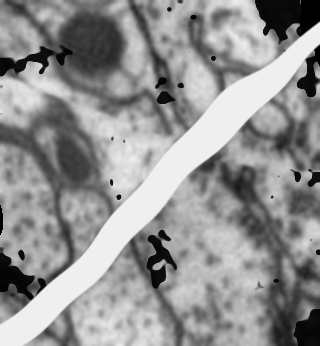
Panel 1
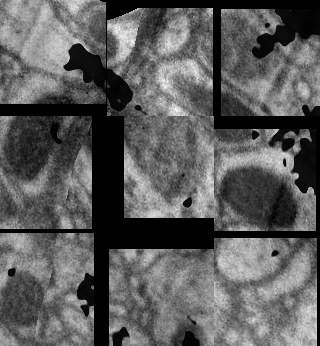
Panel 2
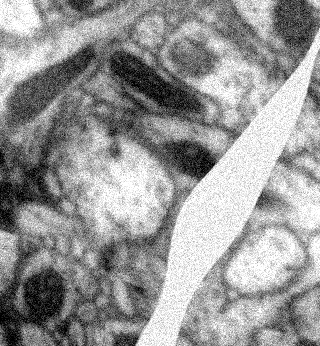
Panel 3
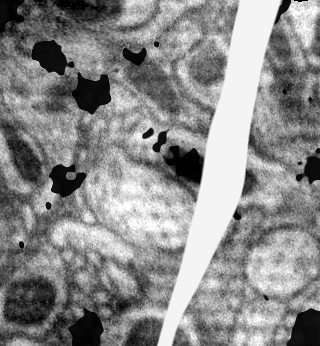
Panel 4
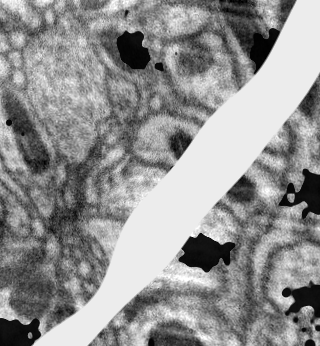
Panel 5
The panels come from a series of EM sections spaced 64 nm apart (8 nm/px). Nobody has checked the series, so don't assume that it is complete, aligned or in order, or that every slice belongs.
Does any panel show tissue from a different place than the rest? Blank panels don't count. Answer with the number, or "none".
1

